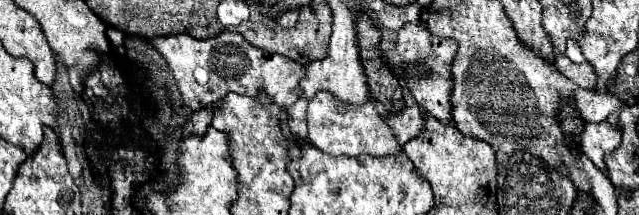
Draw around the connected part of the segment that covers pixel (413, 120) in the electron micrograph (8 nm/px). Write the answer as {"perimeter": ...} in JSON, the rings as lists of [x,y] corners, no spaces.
{"perimeter":[[[405,105],[403,113],[383,113],[381,117],[385,119],[385,123],[395,133],[395,139],[399,145],[405,145],[423,129],[419,105]]]}

